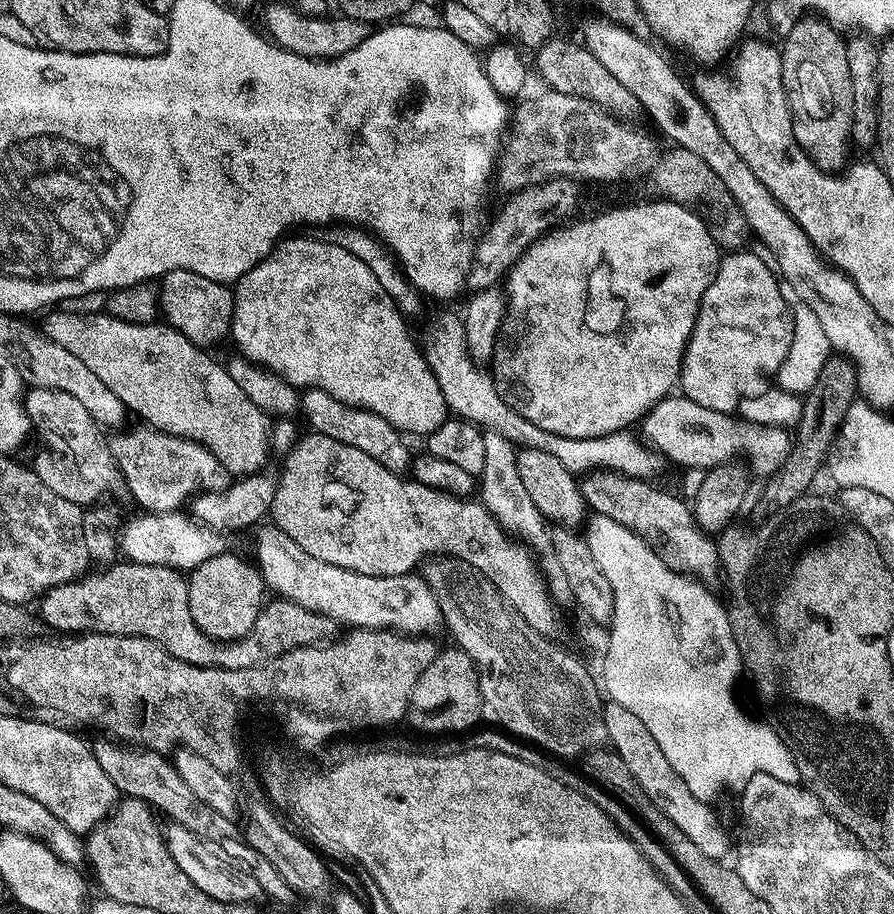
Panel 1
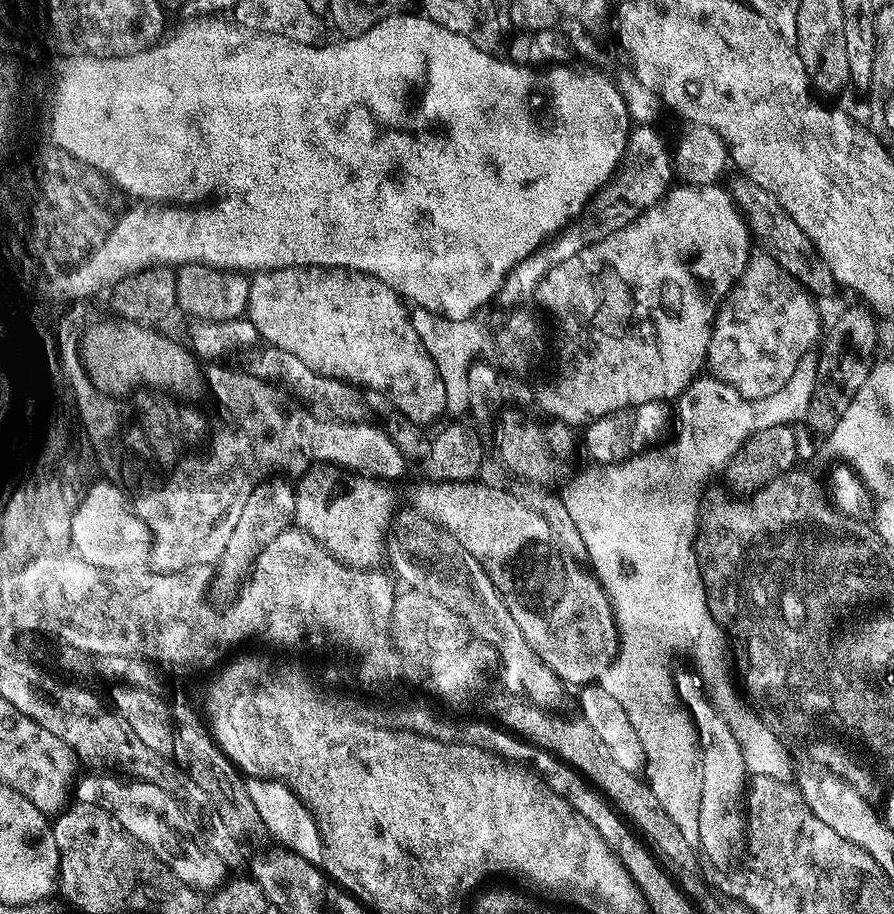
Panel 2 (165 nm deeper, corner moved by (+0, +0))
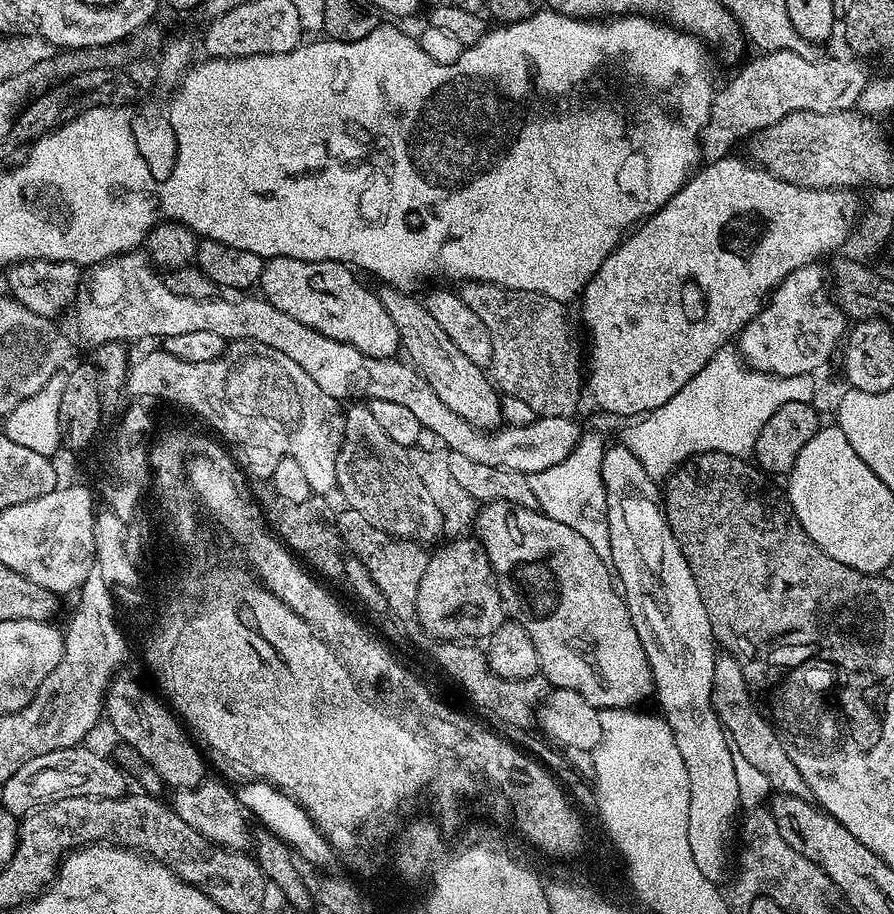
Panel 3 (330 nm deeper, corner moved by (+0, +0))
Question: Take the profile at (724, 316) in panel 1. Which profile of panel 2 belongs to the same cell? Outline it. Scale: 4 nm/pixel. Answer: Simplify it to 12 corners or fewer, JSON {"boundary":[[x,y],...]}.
{"boundary":[[753,255],[717,307],[707,371],[774,395],[821,339],[813,297]]}

